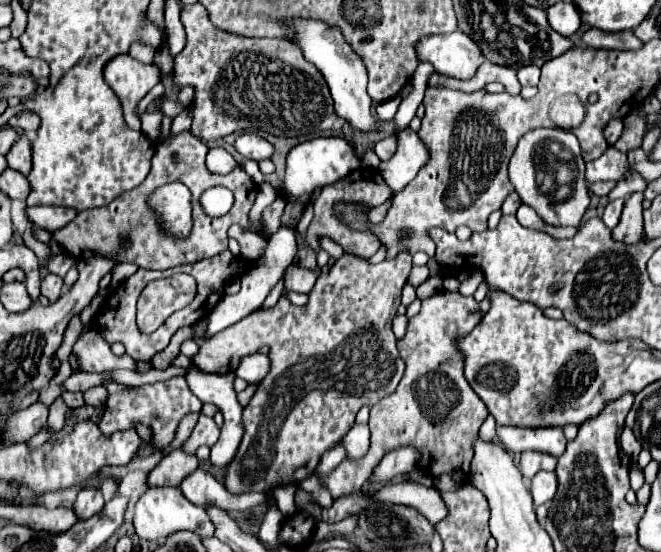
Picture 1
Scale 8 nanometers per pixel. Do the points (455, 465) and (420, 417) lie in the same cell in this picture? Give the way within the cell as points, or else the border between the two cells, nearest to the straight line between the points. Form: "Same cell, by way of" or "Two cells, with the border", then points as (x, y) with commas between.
Same cell, by way of (431, 446)

